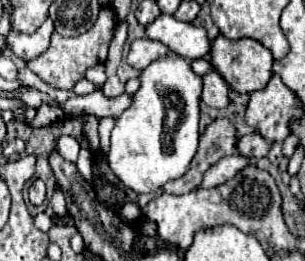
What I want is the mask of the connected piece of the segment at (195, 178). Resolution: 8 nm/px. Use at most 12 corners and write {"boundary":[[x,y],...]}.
{"boundary":[[228,117],[208,123],[184,177],[164,191],[182,195],[200,185],[224,155],[236,153],[238,131]]}

